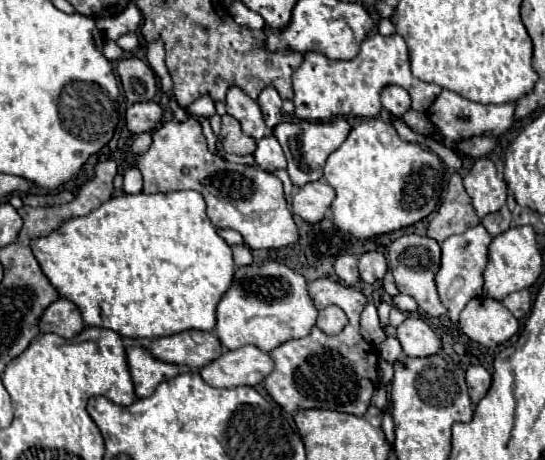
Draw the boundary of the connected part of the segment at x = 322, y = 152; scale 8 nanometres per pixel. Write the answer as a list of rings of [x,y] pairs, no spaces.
[[[336,116],[326,122],[308,122],[308,120],[298,120],[298,122],[280,122],[274,128],[274,136],[278,138],[286,160],[288,160],[288,174],[294,186],[302,188],[308,182],[320,180],[322,178],[322,168],[330,152],[334,152],[350,134],[350,122],[344,116]]]

